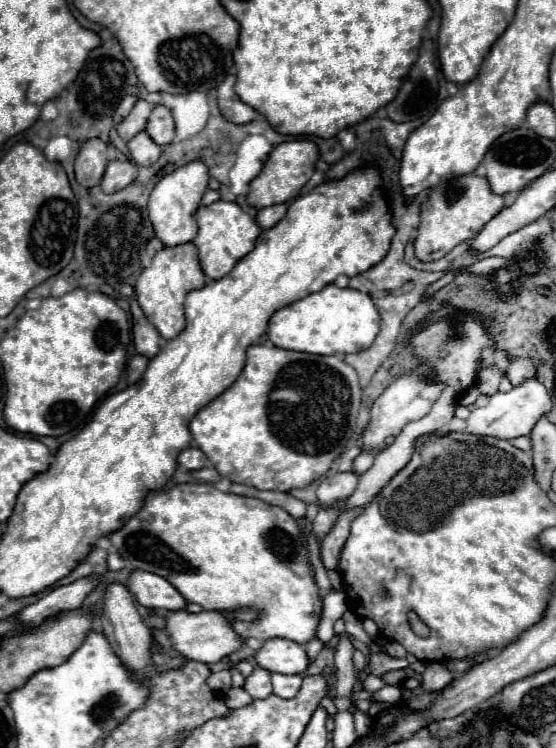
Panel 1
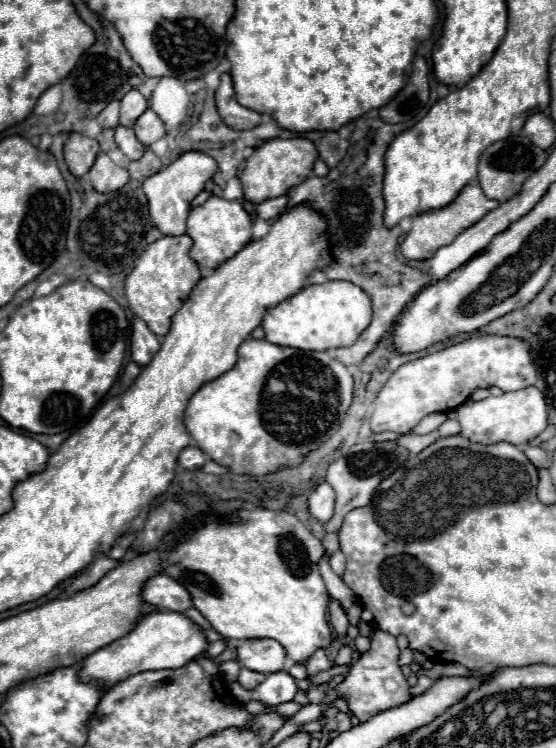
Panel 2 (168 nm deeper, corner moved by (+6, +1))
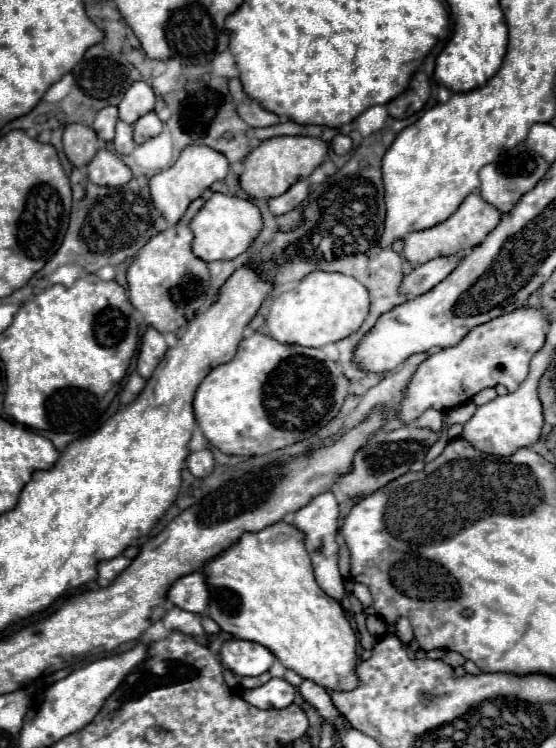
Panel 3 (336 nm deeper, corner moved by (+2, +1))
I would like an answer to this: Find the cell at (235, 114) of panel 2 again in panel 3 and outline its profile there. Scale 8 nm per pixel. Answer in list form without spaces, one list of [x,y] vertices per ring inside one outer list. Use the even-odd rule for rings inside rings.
[[[238,78],[230,80],[230,94],[232,98],[238,102],[238,114],[240,118],[250,124],[252,128],[268,128],[280,122],[280,116],[276,116],[274,112],[268,112],[266,108],[262,108],[256,100],[252,100],[244,90]]]

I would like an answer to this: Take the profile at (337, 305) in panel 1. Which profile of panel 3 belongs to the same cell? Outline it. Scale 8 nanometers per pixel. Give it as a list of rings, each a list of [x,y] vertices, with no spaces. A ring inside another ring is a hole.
[[[310,272],[296,288],[280,292],[272,300],[266,330],[278,342],[320,348],[354,334],[368,316],[368,308],[368,290],[356,278],[338,272]]]

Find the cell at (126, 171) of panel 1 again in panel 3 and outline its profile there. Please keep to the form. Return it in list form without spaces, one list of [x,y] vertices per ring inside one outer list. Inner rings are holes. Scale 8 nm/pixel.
[[[106,148],[96,152],[96,156],[88,162],[86,172],[88,178],[100,186],[124,186],[132,178],[130,168]]]

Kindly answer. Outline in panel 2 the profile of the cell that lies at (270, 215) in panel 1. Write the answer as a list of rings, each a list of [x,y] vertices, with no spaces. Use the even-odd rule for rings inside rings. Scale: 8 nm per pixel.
[[[278,196],[278,198],[272,198],[272,200],[264,200],[256,206],[256,216],[260,220],[274,220],[288,204],[288,196]]]

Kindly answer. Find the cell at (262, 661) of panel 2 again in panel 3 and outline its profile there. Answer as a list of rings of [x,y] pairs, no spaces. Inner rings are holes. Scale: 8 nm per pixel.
[[[238,638],[226,640],[218,652],[218,658],[220,658],[222,666],[228,668],[238,678],[260,676],[276,660],[274,654],[268,648],[264,648],[262,644],[238,640]]]

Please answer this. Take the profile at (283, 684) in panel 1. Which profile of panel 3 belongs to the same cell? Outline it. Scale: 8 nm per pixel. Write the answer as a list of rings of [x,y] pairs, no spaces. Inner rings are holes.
[[[272,678],[260,688],[242,690],[242,698],[256,708],[286,708],[294,702],[296,688],[282,678]]]

